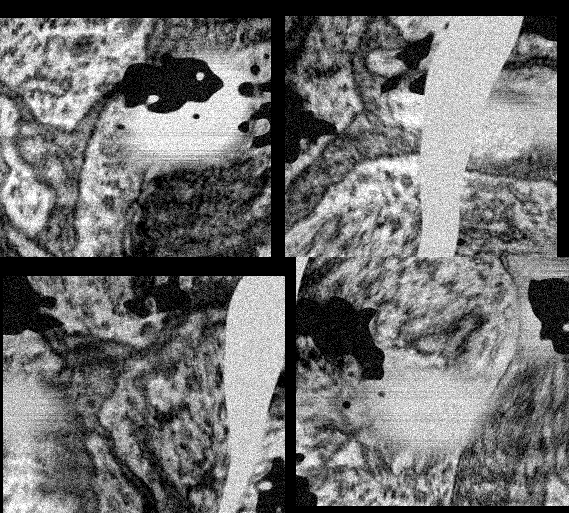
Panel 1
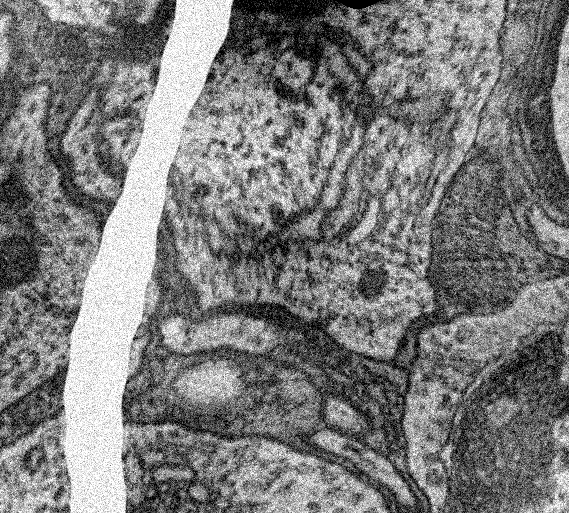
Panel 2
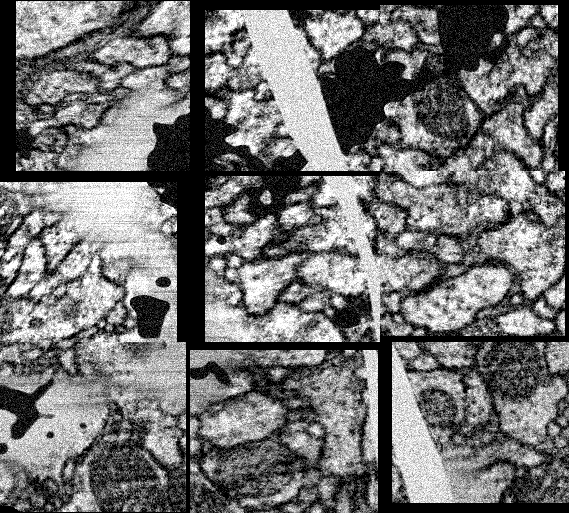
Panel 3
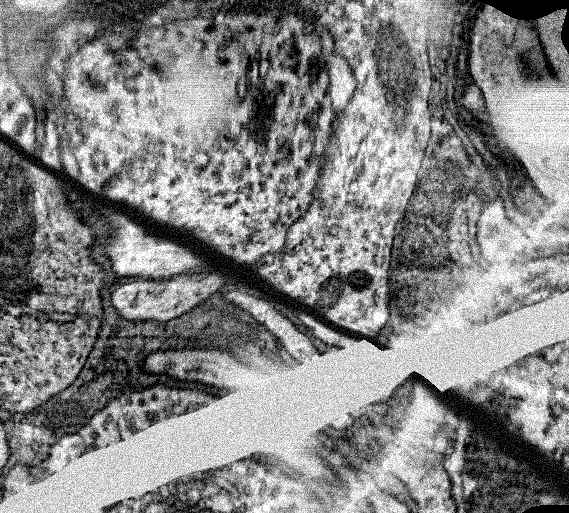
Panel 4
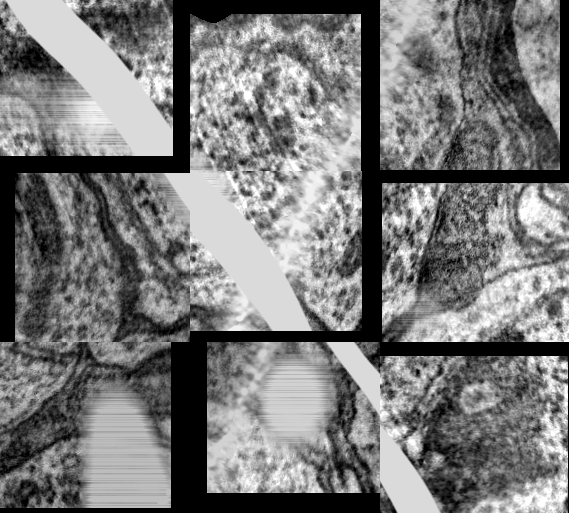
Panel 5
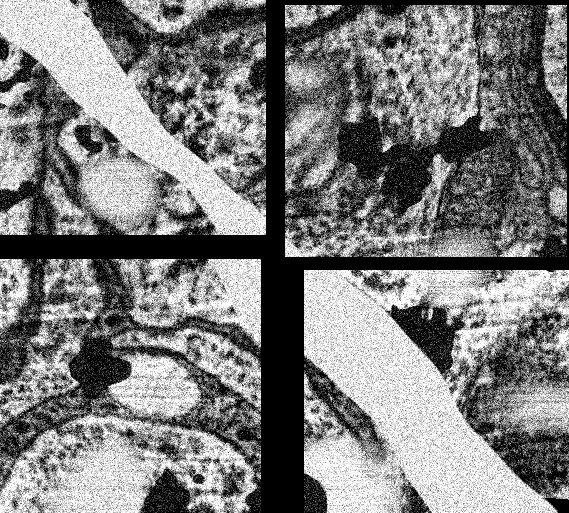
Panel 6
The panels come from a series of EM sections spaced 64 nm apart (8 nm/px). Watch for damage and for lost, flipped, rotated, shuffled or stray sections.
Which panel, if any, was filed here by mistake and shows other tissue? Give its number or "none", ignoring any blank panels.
3

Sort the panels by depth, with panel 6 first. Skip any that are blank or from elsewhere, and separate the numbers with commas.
6, 1, 2, 5, 4

